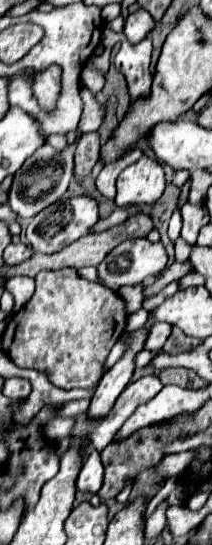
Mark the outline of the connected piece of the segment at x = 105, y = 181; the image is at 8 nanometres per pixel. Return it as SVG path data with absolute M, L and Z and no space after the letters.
M127 153L127 155L123 155L123 157L115 159L115 161L105 163L105 167L101 169L101 173L99 173L97 179L95 179L95 185L97 185L97 189L99 189L99 193L101 193L103 197L107 197L107 199L113 199L113 197L115 197L115 181L117 181L119 173L121 173L127 165L131 165L133 161L135 161L135 159L131 159L129 153Z

